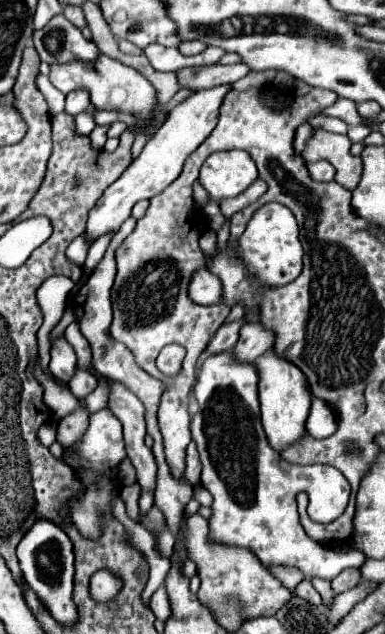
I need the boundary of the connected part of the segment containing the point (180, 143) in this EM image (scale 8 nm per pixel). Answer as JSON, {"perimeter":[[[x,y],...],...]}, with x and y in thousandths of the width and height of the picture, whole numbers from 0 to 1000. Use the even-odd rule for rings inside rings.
{"perimeter":[[[571,134],[556,140],[509,144],[499,153],[473,159],[462,169],[452,169],[436,178],[436,188],[426,197],[395,213],[395,219],[379,226],[369,241],[338,257],[338,263],[270,301],[249,326],[234,333],[229,355],[223,355],[223,380],[244,383],[255,374],[301,368],[312,355],[338,342],[338,333],[348,320],[369,314],[395,314],[405,304],[426,301],[452,282],[462,282],[473,260],[504,235],[551,210],[566,191],[566,172],[582,156],[582,150],[597,144],[592,134]]]}

